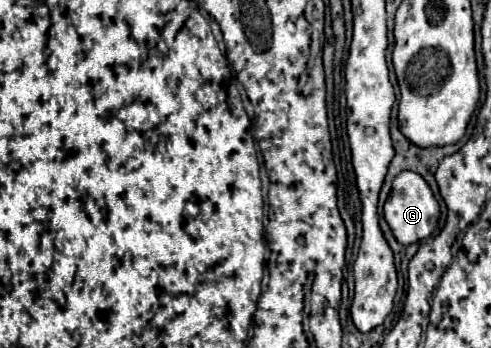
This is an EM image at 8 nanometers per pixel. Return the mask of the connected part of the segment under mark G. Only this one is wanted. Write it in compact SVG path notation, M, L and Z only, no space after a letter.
M405 171L405 173L399 173L395 177L393 189L391 189L389 201L385 201L383 213L385 213L385 219L387 219L387 223L389 223L395 239L401 245L411 245L415 241L427 239L437 229L439 213L441 211L439 211L439 203L435 199L431 187L427 185L427 181L419 173Z

